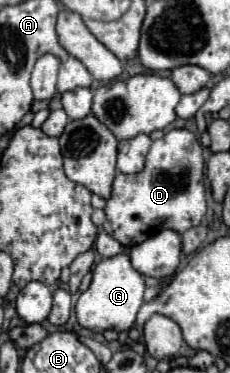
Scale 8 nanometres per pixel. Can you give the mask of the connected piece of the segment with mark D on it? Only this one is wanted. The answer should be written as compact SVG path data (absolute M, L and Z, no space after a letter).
M171 129L161 139L153 141L143 173L135 173L135 175L117 173L113 183L113 195L105 205L105 213L107 213L107 219L103 223L105 231L111 237L115 237L121 245L133 247L159 229L173 229L177 233L185 233L189 227L197 227L207 210L204 170L201 141L189 129Z

